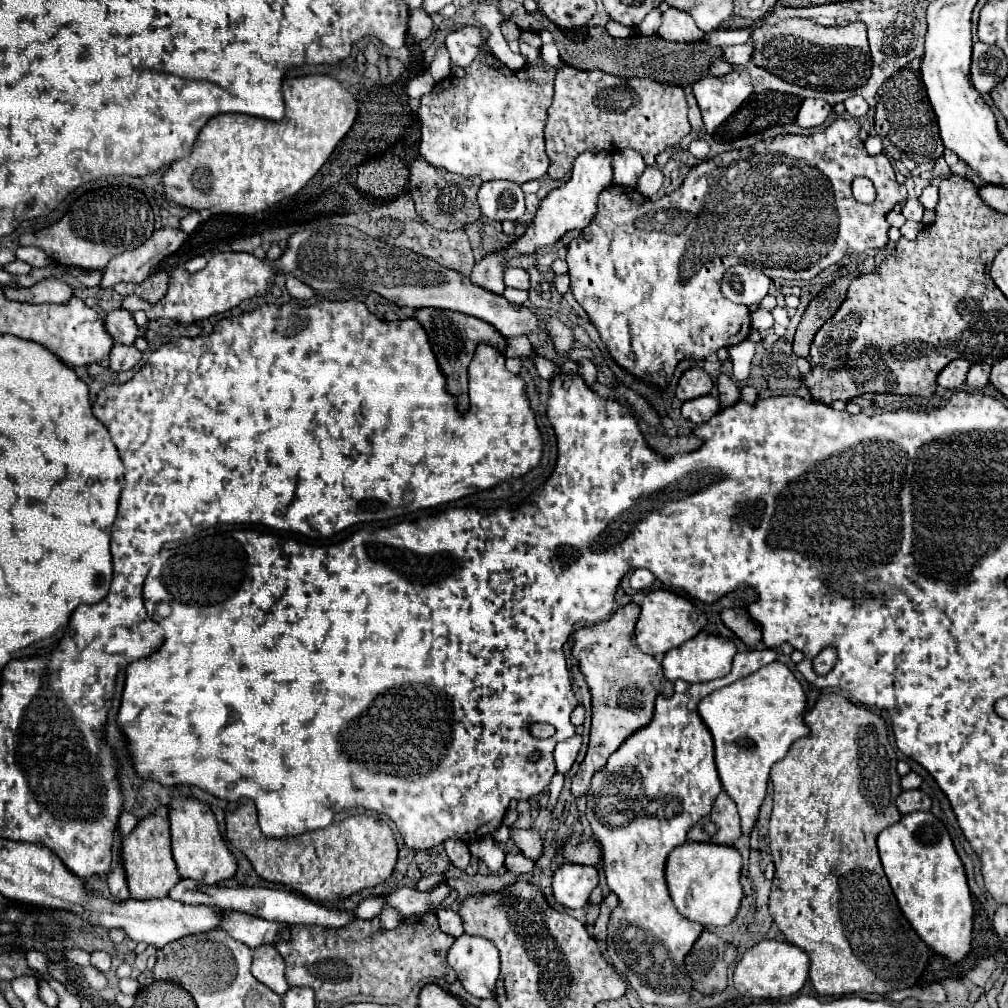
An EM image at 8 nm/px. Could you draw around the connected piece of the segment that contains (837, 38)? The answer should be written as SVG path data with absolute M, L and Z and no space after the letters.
M785 19L773 25L763 25L753 31L753 63L771 71L773 75L797 83L801 87L829 91L827 83L833 83L837 73L853 69L853 73L869 75L871 55L867 43L867 27L863 23L823 27L809 19Z

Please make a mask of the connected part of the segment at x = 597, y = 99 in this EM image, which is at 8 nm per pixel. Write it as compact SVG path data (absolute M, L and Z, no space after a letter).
M559 69L555 79L555 99L547 115L545 141L551 159L551 179L563 179L563 175L573 169L575 157L585 151L613 153L631 147L639 151L647 167L651 167L655 165L655 155L679 145L691 131L687 121L687 101L681 87L663 85L649 77L615 77L597 69Z

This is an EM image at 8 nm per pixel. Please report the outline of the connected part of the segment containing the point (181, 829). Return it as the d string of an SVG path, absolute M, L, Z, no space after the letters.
M177 797L173 799L169 809L169 821L173 839L173 859L183 879L193 879L201 885L221 885L235 877L237 861L219 833L213 811L205 803L193 797L191 799Z

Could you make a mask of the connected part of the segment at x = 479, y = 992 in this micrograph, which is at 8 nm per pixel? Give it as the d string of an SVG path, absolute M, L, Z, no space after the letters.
M461 935L449 949L447 961L471 995L477 999L495 997L495 983L499 979L499 951L491 941Z

